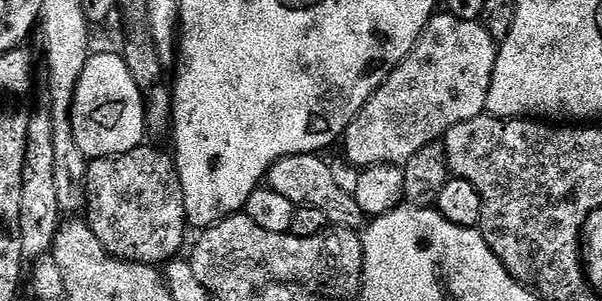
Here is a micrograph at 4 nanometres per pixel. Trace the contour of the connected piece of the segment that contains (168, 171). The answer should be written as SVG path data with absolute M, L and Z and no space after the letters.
M151 143L140 145L118 157L97 157L88 167L88 203L86 222L101 240L108 254L124 261L163 266L173 260L184 245L184 229L189 228L182 183L171 152L163 153Z

